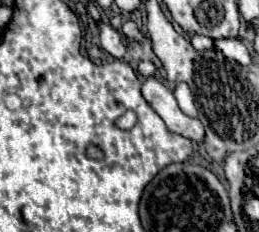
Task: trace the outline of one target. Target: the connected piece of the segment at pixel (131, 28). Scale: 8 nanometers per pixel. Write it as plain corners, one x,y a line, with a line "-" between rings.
131,19
123,23
121,31
123,31
123,33
125,33
125,37
127,37
127,39
131,39
131,41
139,41
139,43
143,43
143,41
145,41
143,33
137,29
137,23
135,23
135,21
131,21

